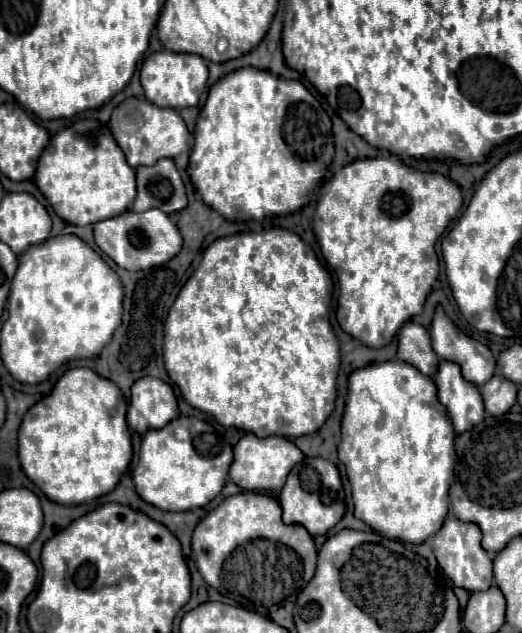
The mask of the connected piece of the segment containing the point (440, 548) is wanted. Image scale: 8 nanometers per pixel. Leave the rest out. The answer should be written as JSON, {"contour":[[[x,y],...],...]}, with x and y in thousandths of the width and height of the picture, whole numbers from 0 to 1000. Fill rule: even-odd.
{"contour":[[[858,817],[847,829],[847,836],[831,845],[831,877],[851,899],[851,905],[866,915],[874,927],[889,927],[900,937],[923,934],[943,924],[943,883],[920,861],[923,839],[912,826],[889,826],[874,817]]]}

